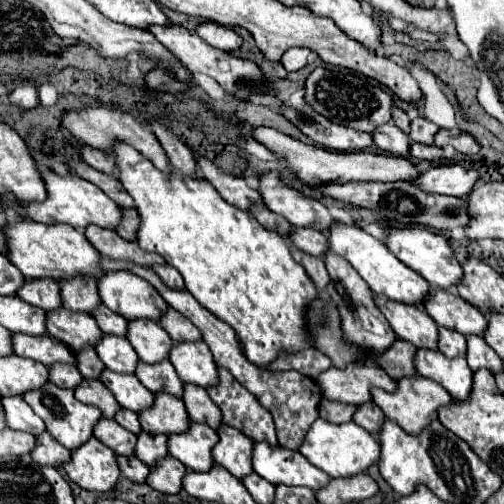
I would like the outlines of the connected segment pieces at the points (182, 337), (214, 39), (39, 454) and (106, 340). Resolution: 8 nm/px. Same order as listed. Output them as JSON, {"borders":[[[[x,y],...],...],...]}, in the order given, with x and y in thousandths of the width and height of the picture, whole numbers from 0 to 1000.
{"borders":[[[[331,609],[331,617],[315,629],[315,645],[347,677],[395,677],[399,673],[395,653],[387,653],[387,645],[379,645],[379,637],[363,629],[355,617],[347,617],[343,609]]],[[[407,42],[399,50],[391,50],[391,69],[431,93],[431,97],[442,97],[442,101],[462,101],[462,97],[474,97],[478,93],[478,73],[454,58],[454,54],[442,54],[442,50],[431,50],[431,46],[419,46],[419,42]]],[[[93,855],[73,863],[73,883],[62,895],[62,911],[69,919],[81,923],[101,923],[101,927],[117,927],[129,915],[137,915],[137,891],[129,891],[109,867],[101,867]]],[[[204,661],[204,669],[188,681],[188,696],[196,712],[208,720],[208,728],[240,740],[264,740],[276,716],[268,692],[260,692],[260,681],[248,669]]]]}

